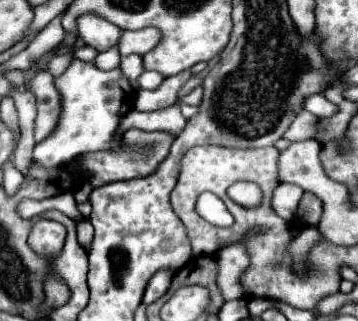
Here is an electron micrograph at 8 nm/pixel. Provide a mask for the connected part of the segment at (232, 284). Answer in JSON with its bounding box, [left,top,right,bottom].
[216,243,250,301]

